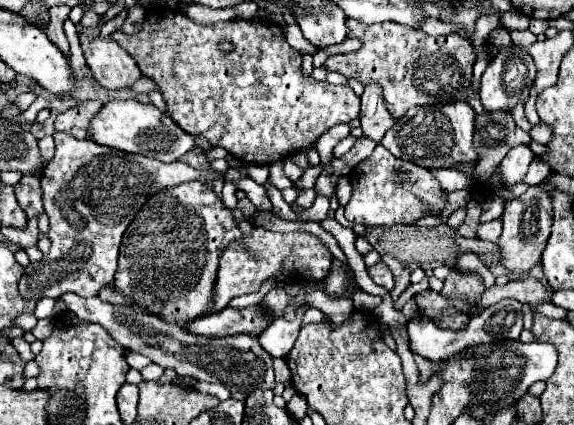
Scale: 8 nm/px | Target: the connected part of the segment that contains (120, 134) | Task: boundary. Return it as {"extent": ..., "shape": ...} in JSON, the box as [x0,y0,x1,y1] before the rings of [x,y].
{"extent":[89,99,195,163],"shape":[[[135,99],[107,101],[103,109],[93,117],[89,135],[99,145],[107,145],[127,153],[141,153],[145,157],[155,157],[161,163],[179,161],[195,145],[193,135],[185,133],[179,125],[175,125],[169,115],[161,113],[153,103],[141,103]]]}

